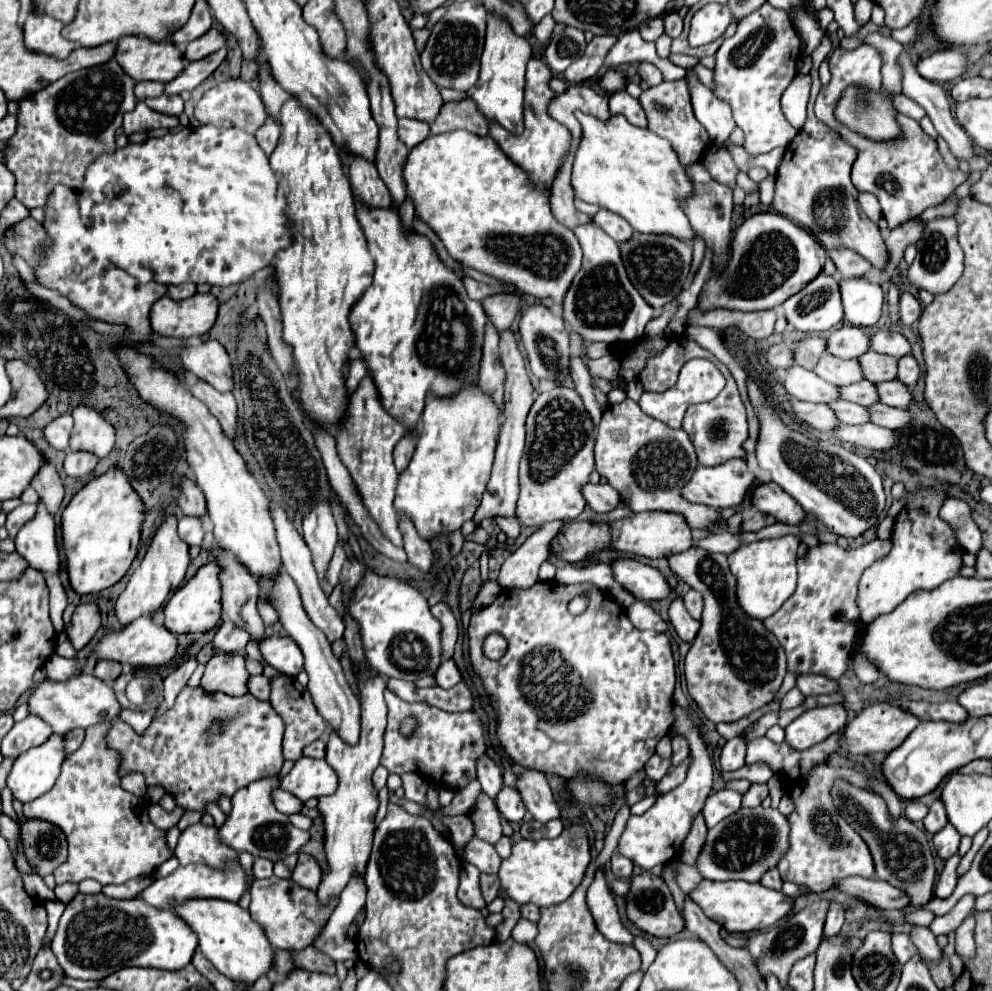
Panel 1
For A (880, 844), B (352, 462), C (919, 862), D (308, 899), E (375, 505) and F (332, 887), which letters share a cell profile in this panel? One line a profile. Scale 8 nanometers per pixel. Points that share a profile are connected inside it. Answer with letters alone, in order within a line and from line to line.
A C
B E
D
F

